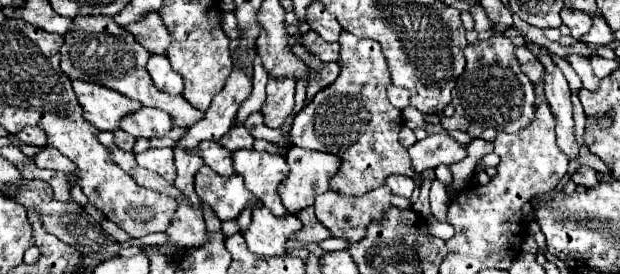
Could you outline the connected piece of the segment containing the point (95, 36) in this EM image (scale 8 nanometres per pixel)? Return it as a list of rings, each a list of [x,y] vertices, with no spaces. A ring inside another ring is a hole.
[[[76,16],[72,20],[70,30],[64,34],[64,44],[60,48],[60,54],[62,54],[60,66],[70,80],[96,82],[128,98],[138,100],[144,106],[162,108],[172,116],[174,126],[190,128],[192,124],[196,124],[196,120],[200,120],[200,116],[204,116],[204,112],[192,108],[182,96],[168,96],[166,92],[160,92],[152,84],[152,78],[146,72],[146,62],[150,58],[150,52],[144,50],[134,40],[132,34],[128,34],[108,16]]]

